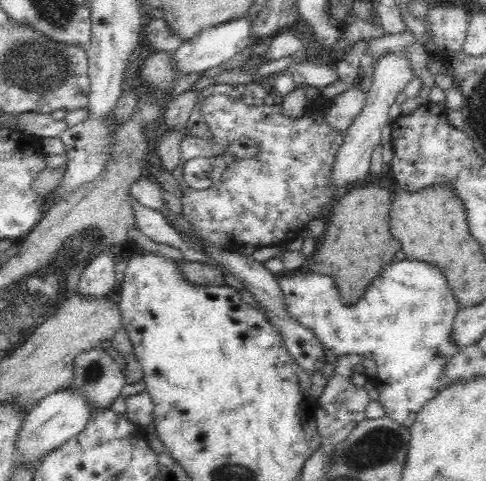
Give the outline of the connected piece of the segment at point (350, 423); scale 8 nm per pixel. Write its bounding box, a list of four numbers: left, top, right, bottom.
[313,354,371,446]

